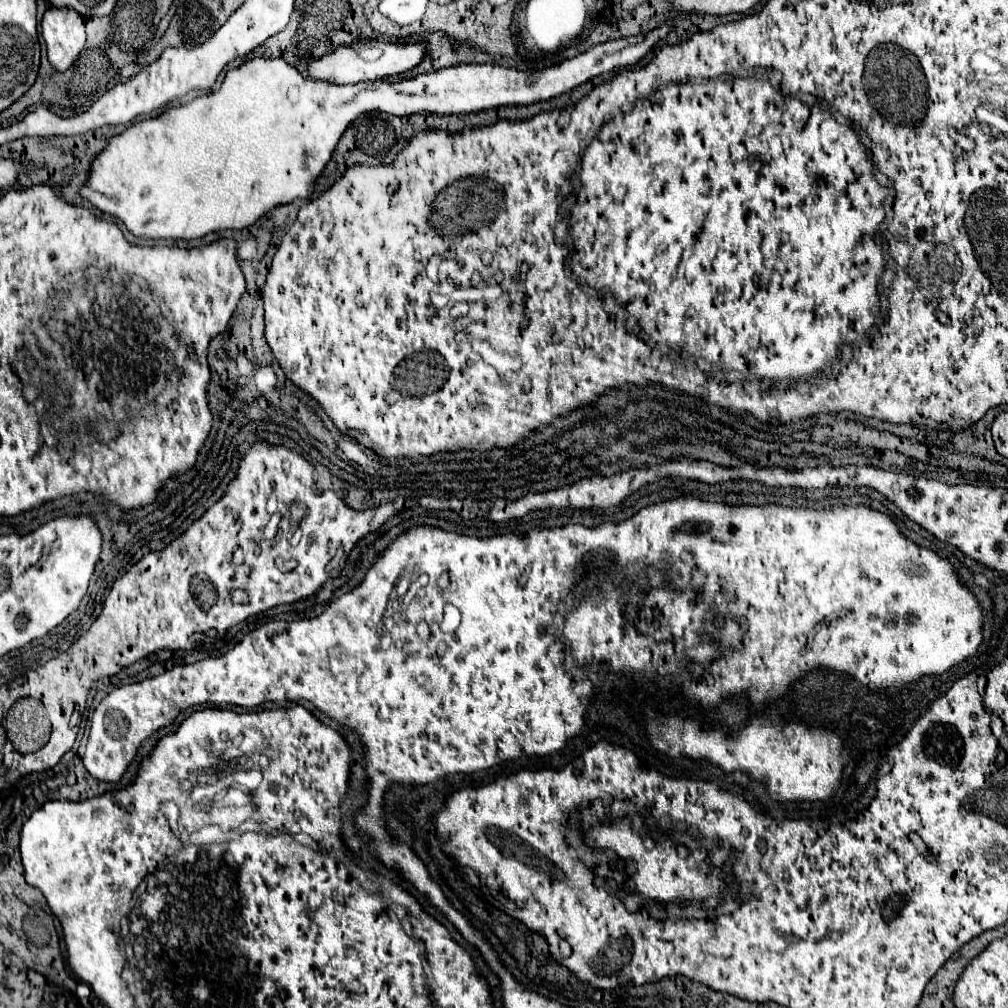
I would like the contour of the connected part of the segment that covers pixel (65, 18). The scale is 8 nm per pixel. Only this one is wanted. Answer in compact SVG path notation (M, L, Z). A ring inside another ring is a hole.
M49 8L41 22L47 56L55 70L67 70L85 48L85 20L73 8Z

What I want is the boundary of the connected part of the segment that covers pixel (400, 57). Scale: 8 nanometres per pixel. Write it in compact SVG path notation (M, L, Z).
M357 40L351 46L337 48L335 52L323 56L321 60L301 66L299 72L307 78L315 80L335 80L337 84L359 84L369 80L381 80L385 76L393 76L399 72L407 72L415 68L425 54L425 44L385 44L385 42L373 42L373 40Z

